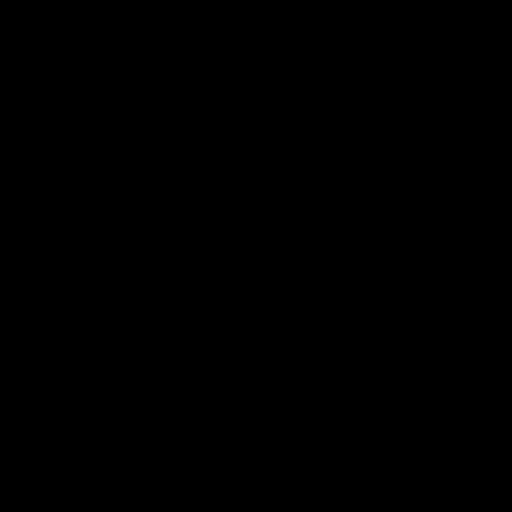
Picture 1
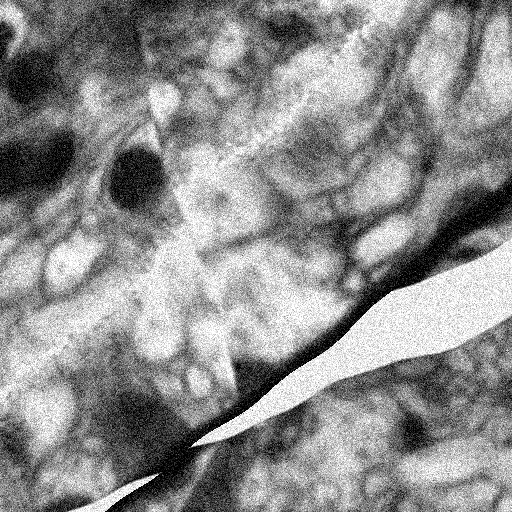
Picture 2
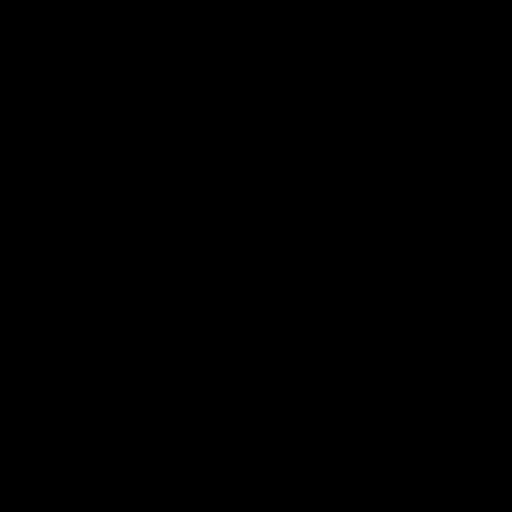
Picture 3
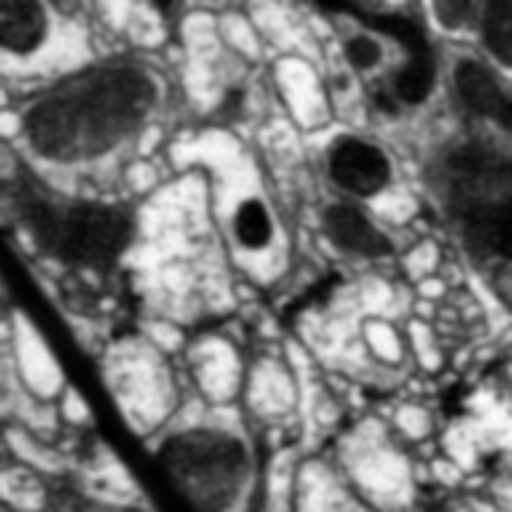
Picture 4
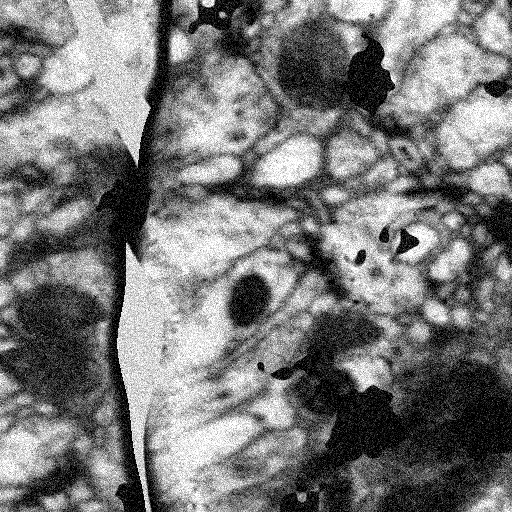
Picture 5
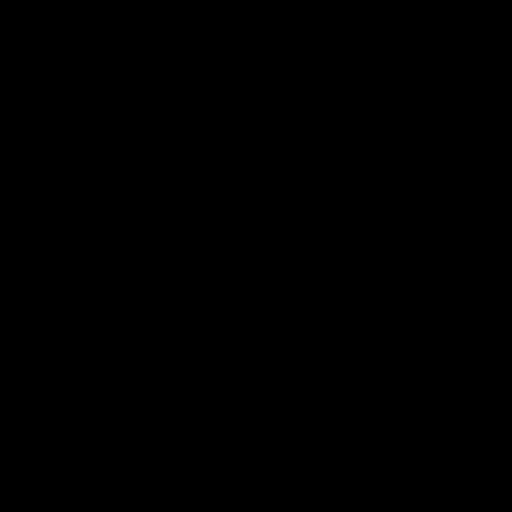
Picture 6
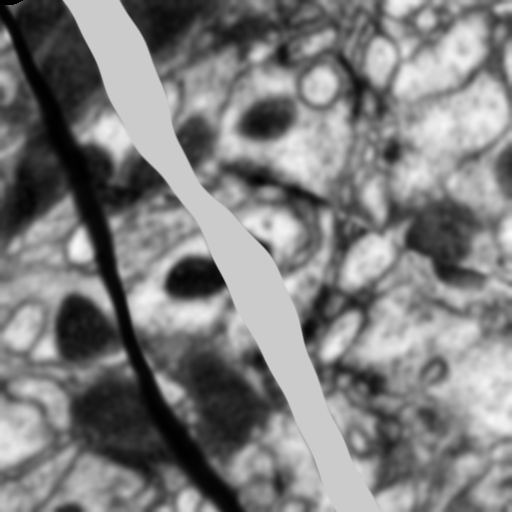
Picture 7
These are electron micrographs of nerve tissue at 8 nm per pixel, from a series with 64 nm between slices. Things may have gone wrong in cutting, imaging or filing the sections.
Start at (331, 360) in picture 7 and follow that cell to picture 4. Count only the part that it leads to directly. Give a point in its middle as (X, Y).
(169, 342)

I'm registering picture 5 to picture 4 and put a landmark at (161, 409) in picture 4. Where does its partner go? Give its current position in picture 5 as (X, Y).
(264, 107)

